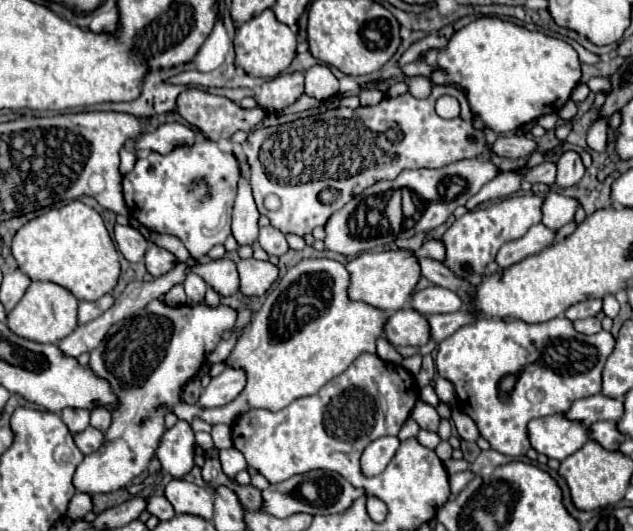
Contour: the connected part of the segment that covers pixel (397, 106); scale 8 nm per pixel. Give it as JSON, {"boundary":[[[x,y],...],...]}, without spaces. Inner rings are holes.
{"boundary":[[[433,86],[431,96],[425,100],[413,98],[409,92],[397,98],[383,98],[375,106],[359,106],[355,110],[355,116],[359,122],[355,122],[355,118],[353,122],[345,122],[345,108],[337,106],[337,108],[329,108],[325,112],[319,112],[307,118],[287,122],[287,124],[257,128],[243,142],[243,152],[251,166],[251,186],[253,186],[257,208],[283,234],[293,232],[297,236],[303,236],[303,234],[309,234],[315,226],[325,226],[327,218],[335,210],[343,208],[351,198],[359,196],[367,186],[379,180],[393,180],[405,168],[441,168],[463,158],[477,158],[487,148],[485,134],[473,128],[473,116],[465,100],[465,94],[455,86]],[[443,94],[457,98],[461,104],[461,114],[453,120],[445,120],[437,116],[435,112],[435,102]],[[327,188],[337,190],[337,200],[333,204],[319,202],[319,192]],[[269,194],[275,194],[281,200],[281,206],[275,212],[269,212],[263,206],[263,200]]]}

